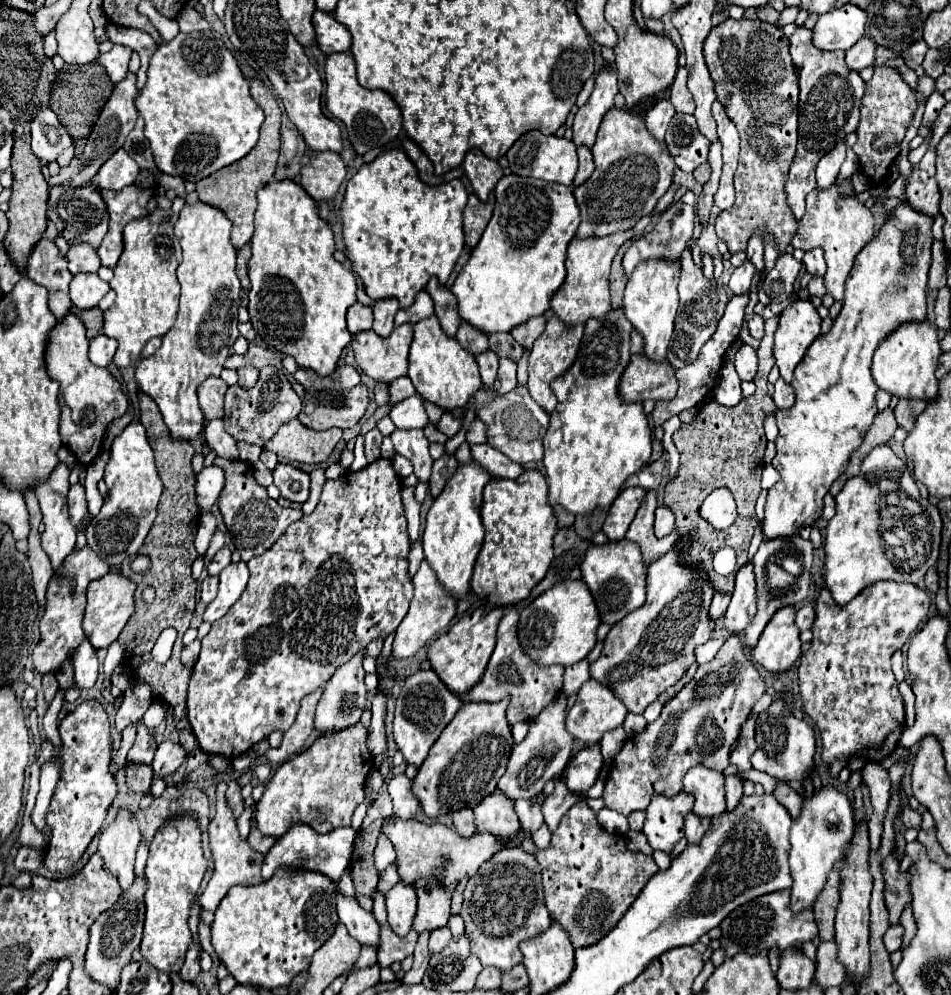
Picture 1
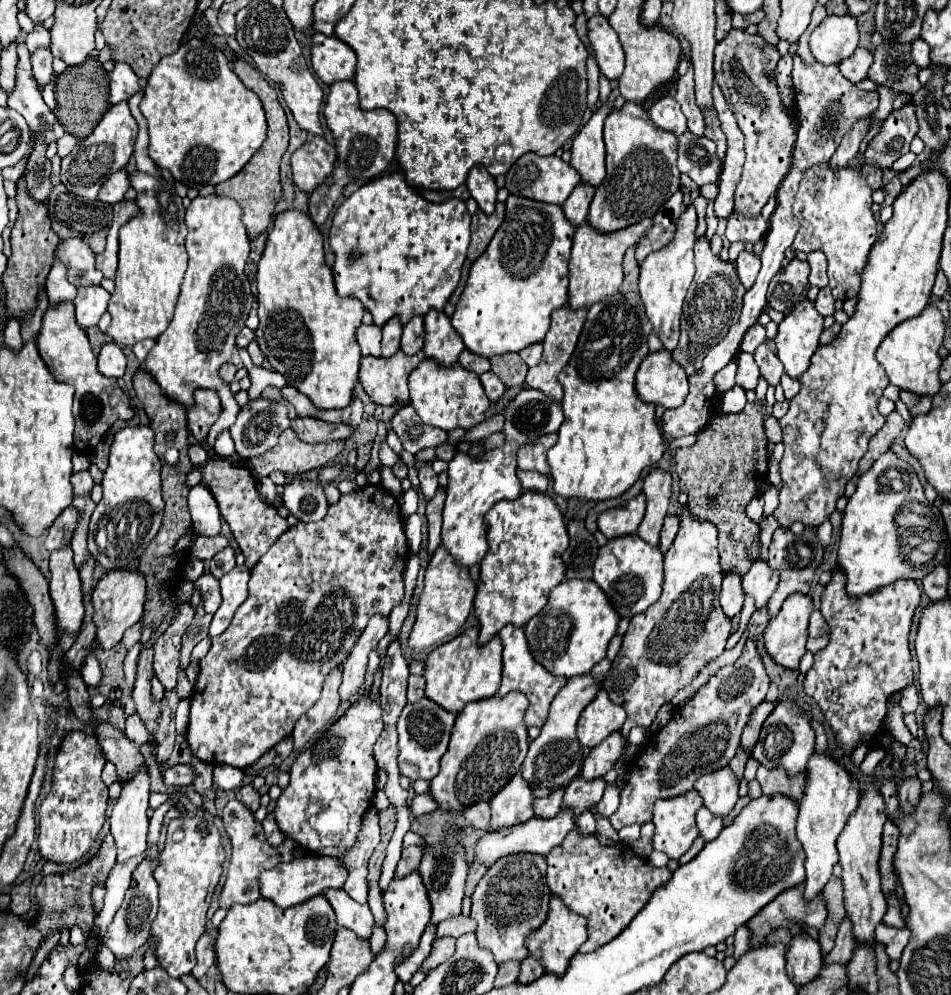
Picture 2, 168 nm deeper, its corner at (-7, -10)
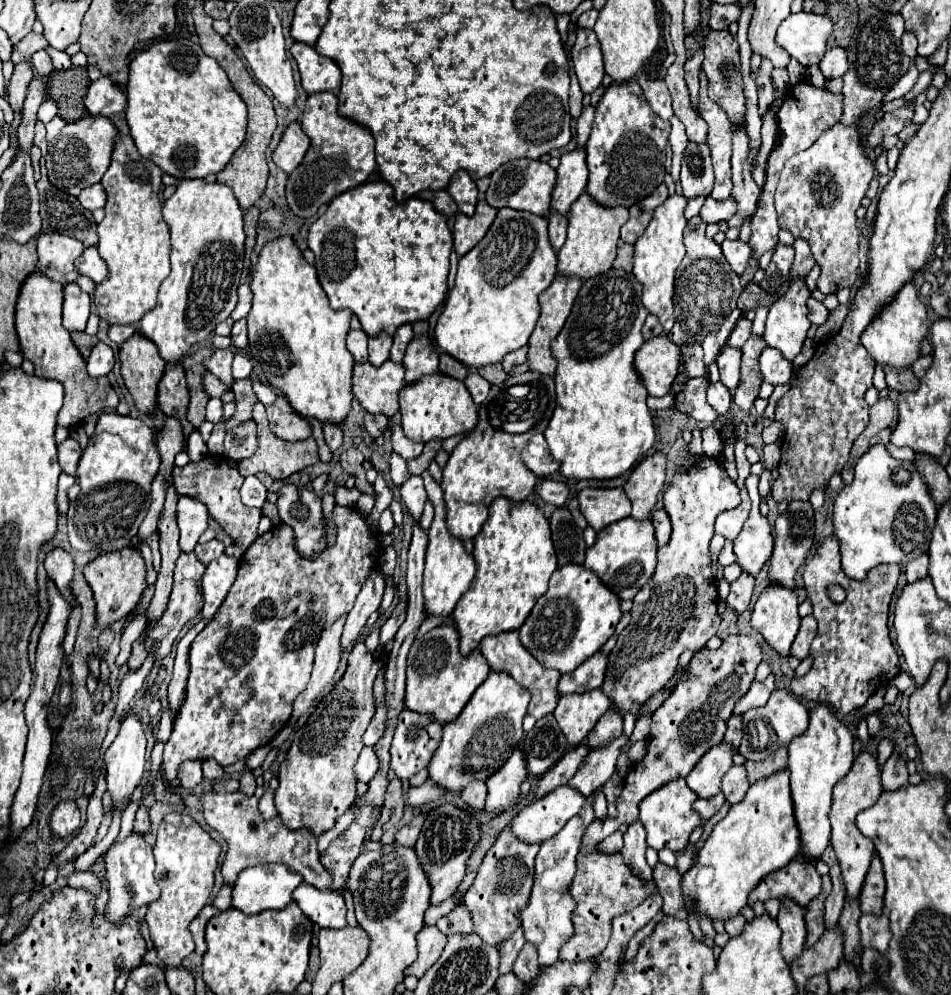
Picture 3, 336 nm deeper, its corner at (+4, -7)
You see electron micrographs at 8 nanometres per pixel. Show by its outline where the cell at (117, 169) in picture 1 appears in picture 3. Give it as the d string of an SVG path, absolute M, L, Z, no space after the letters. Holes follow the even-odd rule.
M97 183L97 185L93 185L93 187L83 189L77 199L79 199L79 203L81 203L87 211L95 211L95 209L99 209L99 207L105 205L107 195L105 195L101 183Z

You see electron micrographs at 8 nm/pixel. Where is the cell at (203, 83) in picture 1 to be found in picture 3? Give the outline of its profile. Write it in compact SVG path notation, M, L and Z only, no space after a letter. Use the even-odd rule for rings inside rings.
M167 39L153 43L131 61L125 119L131 137L145 159L151 159L165 173L177 179L201 179L209 173L219 173L229 163L235 149L243 143L247 129L247 107L233 89L227 73L213 57L205 55L197 43L189 39Z

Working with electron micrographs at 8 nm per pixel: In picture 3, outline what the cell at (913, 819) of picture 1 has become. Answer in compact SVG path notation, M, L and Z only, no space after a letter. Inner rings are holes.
M897 749L893 751L893 755L887 759L887 763L883 765L883 771L881 771L881 779L883 779L883 789L887 791L895 791L899 789L901 785L907 783L907 765L905 765L905 759L897 753Z

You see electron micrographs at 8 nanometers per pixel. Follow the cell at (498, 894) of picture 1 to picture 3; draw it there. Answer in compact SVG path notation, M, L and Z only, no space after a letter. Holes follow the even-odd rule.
M505 827L493 847L487 851L475 883L465 893L465 905L469 907L475 923L475 933L489 945L501 945L515 929L519 929L519 913L527 905L533 887L533 861L539 851L539 843L523 843Z

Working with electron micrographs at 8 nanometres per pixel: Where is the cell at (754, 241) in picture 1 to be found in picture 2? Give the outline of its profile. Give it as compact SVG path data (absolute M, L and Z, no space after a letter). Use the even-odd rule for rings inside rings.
M732 214L728 218L728 228L726 228L726 238L728 240L746 240L746 242L760 242L766 234L768 222L762 216L756 218L746 218L746 216L738 216Z

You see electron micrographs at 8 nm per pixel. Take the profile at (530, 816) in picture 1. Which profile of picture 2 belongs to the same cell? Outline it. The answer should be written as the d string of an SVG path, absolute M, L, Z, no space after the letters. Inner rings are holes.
M558 788L558 790L550 792L548 798L534 800L534 816L544 818L544 820L554 818L560 812L560 806L562 806L562 794L564 794L564 788Z

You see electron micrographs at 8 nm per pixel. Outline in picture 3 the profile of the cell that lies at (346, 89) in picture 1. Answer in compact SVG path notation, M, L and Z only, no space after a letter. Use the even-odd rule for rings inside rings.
M313 93L307 97L301 127L311 139L311 147L303 157L299 169L293 169L287 177L285 197L289 209L297 217L313 217L317 209L329 203L333 197L349 191L367 181L375 169L375 139L357 123L337 113L337 97L333 93Z

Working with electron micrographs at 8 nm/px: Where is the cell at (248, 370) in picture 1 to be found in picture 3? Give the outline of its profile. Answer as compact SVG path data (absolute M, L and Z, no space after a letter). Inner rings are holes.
M239 319L233 323L231 339L237 349L247 349L247 321L245 319Z

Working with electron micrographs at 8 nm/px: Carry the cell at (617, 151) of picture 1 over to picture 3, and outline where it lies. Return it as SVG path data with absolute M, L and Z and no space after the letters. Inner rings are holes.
M635 79L611 83L595 109L595 121L587 143L587 191L601 205L631 207L651 195L665 175L665 143L671 123L655 117Z

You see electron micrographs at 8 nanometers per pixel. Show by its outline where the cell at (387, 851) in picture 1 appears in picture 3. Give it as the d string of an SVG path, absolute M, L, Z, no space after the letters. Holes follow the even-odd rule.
M427 779L423 785L409 789L407 803L413 805L413 807L419 807L419 805L425 805L429 801L437 801L443 795L445 795L445 789L439 789L439 785L435 785L433 781Z

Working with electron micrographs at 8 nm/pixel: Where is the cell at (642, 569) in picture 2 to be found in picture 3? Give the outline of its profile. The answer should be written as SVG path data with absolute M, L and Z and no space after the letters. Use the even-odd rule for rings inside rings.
M625 517L607 529L601 529L593 547L587 549L585 567L589 567L621 601L633 599L635 593L647 583L657 565L657 541L651 519L635 521Z

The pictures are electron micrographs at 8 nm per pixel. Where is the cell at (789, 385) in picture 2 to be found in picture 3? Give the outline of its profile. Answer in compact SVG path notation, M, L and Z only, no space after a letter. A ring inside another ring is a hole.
M765 347L759 357L759 363L761 363L761 373L765 381L769 381L771 385L781 385L791 379L793 365L791 361L785 361L785 357L779 351Z

